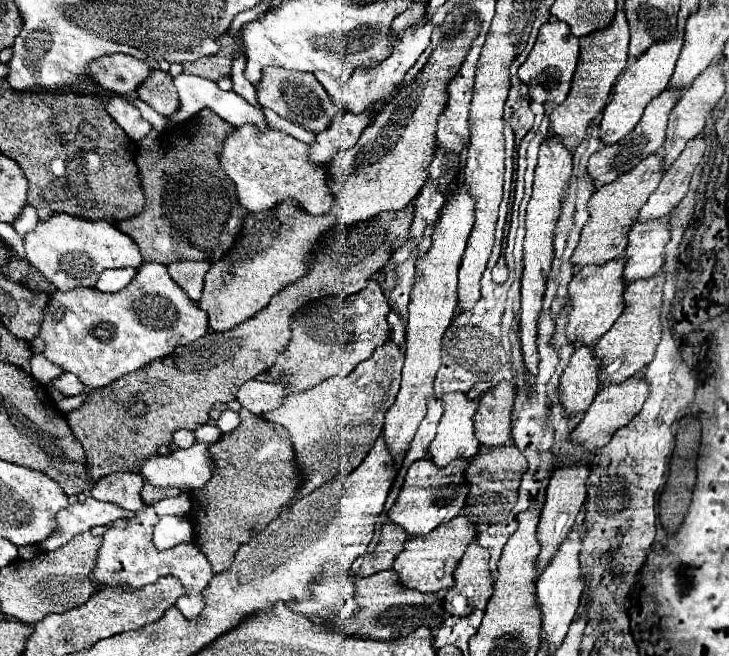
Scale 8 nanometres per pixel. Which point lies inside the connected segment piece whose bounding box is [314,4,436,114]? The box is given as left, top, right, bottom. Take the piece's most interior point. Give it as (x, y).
(412, 28)

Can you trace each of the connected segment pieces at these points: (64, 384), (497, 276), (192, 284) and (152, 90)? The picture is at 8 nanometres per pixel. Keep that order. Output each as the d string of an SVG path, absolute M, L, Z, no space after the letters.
M70 372L63 373L60 378L52 380L50 384L52 384L54 388L58 388L60 392L64 392L66 396L78 396L78 394L84 392L84 384L82 384L76 376L72 376Z
M502 256L502 258L498 260L498 264L494 266L494 270L492 270L492 278L494 278L494 282L498 282L498 284L502 284L502 282L508 280L508 266L506 266L504 256Z
M176 262L168 266L172 280L194 300L198 302L204 288L204 276L208 272L208 262Z
M154 70L152 78L146 84L142 84L142 88L138 90L138 98L150 104L158 114L166 118L170 118L180 108L180 98L176 94L172 76L160 70Z

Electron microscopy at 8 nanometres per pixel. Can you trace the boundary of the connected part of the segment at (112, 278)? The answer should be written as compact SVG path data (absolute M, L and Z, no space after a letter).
M122 268L122 270L104 270L104 292L118 292L128 286L128 282L136 276L136 270Z

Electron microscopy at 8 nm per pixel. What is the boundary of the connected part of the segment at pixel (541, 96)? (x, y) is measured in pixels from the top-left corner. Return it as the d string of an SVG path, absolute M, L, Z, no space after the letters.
M552 18L540 28L536 46L532 48L528 60L518 70L518 76L530 88L530 96L534 102L562 104L566 100L566 96L570 92L574 70L578 64L578 54L580 54L580 42L576 36L572 36L570 28L564 22Z

